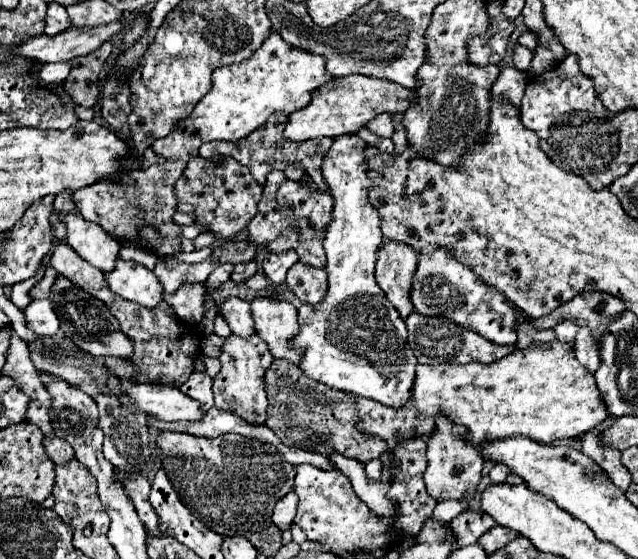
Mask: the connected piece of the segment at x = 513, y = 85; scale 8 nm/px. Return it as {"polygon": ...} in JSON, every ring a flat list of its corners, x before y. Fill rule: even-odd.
{"polygon":[[504,66,500,70,498,80,492,86,492,92,494,92,494,98,502,98,506,102,514,102,516,106,520,106,520,100,524,96,524,86,526,86,526,80,520,80,520,72,516,68]]}

